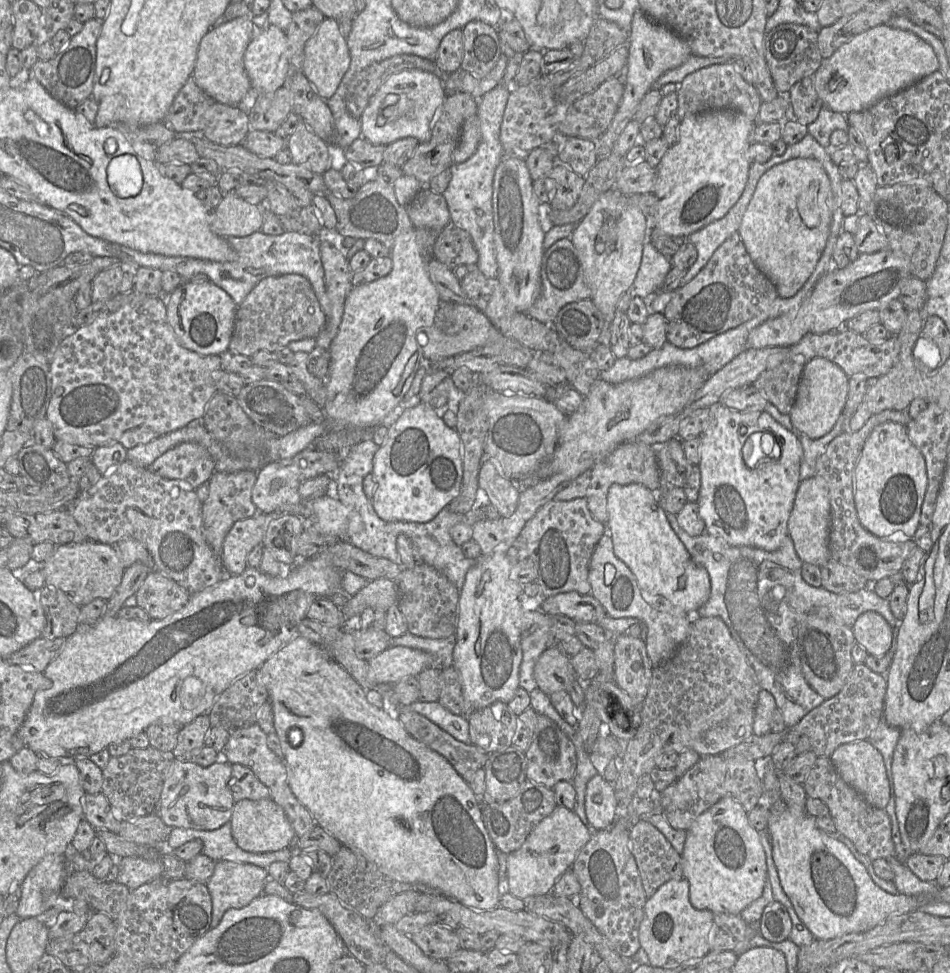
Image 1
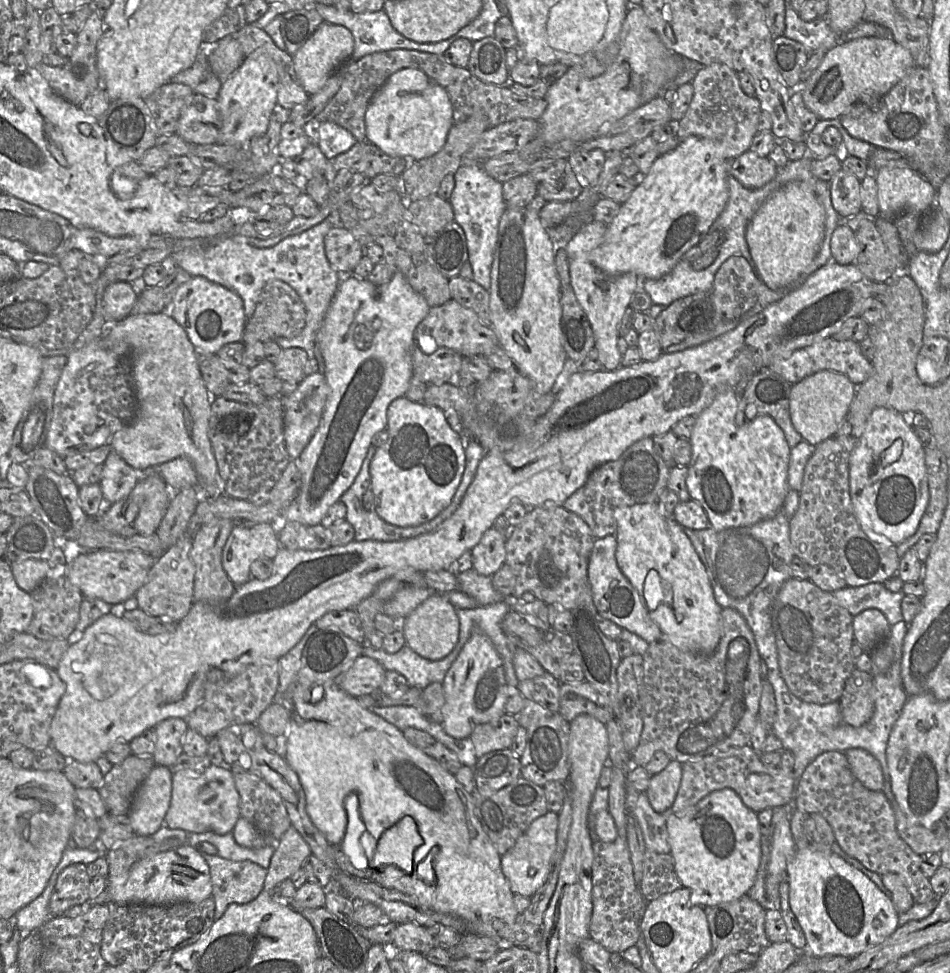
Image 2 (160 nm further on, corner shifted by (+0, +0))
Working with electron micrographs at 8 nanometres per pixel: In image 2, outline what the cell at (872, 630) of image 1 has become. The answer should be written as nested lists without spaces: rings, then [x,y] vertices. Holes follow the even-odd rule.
[[[878,609],[862,611],[853,618],[854,640],[864,652],[871,653],[891,632],[886,616]]]

